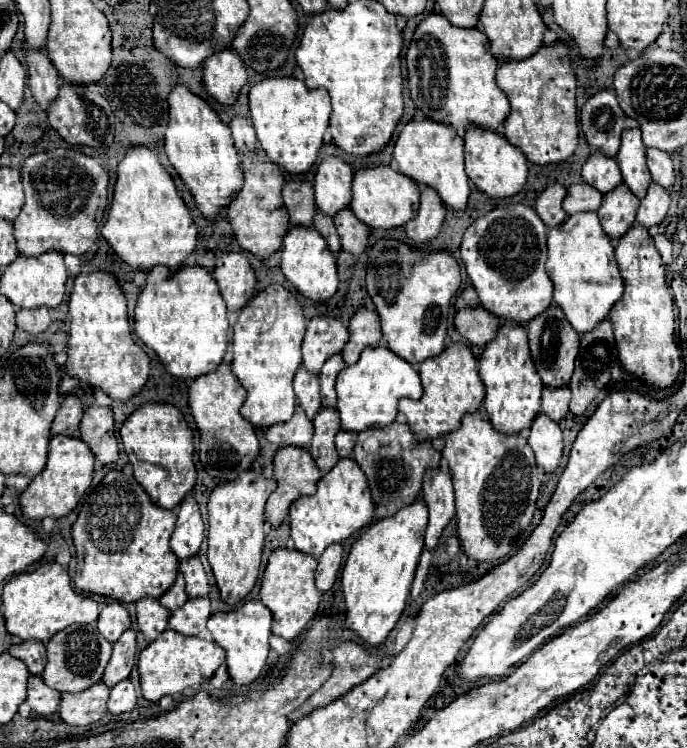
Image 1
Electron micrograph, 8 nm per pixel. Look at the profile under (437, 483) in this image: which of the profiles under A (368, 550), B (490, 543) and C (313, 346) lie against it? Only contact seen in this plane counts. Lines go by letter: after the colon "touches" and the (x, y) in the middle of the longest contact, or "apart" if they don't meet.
A: touches (426, 523)
B: touches (453, 491)
C: apart

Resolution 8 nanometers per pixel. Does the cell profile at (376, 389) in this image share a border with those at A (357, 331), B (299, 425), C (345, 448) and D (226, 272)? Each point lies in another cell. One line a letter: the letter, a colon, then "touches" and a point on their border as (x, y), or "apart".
A: touches (362, 352)
B: apart
C: touches (348, 431)
D: apart

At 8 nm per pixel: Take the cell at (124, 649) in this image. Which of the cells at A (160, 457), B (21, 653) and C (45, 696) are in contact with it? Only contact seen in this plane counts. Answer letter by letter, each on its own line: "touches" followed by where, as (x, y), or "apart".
A: apart
B: apart
C: apart

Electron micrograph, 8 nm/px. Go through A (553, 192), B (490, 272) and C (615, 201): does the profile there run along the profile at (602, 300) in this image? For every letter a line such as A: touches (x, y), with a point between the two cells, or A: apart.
A: touches (560, 225)
B: touches (545, 266)
C: touches (602, 228)

